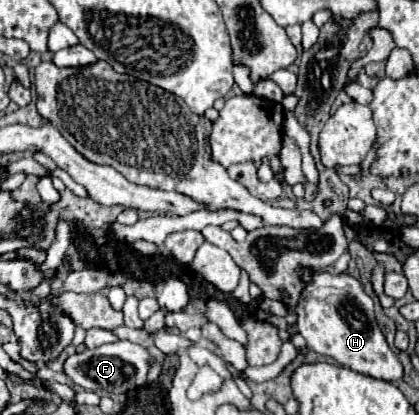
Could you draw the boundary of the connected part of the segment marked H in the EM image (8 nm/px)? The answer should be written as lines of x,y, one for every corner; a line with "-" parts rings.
303,270
303,280
311,284
303,290
295,314
299,334
307,340
307,346
311,350
331,356
339,366
351,368
377,380
391,382
403,378
403,366
391,352
385,336
375,322
373,300
365,294
363,286
353,276
327,272
311,276
311,270

